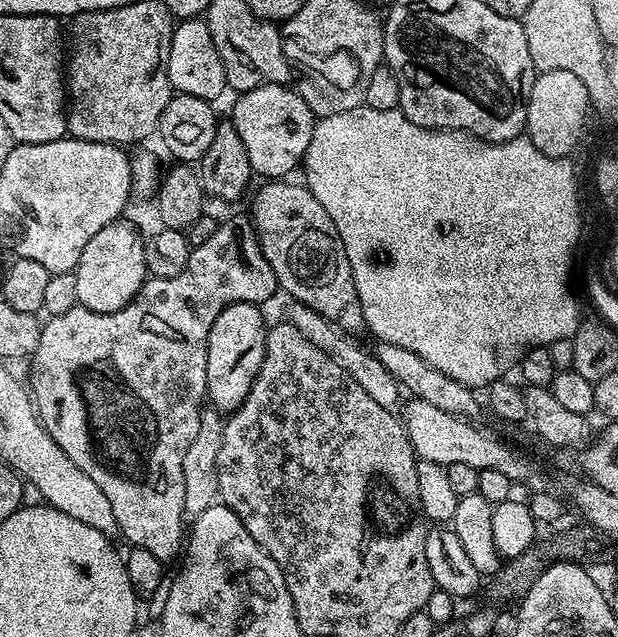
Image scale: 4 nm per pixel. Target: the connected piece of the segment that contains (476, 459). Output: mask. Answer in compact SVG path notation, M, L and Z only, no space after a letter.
M417 397L410 399L411 403L401 413L401 421L407 430L411 447L415 449L416 459L433 460L433 464L448 466L449 464L465 464L469 468L484 470L497 468L513 484L524 482L528 491L548 489L547 478L527 458L522 458L517 451L506 446L495 435L482 430L474 421L468 420L449 412L442 411L434 404L426 403Z

